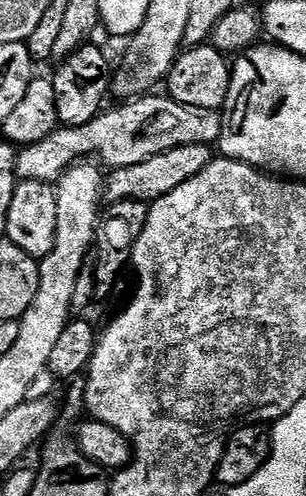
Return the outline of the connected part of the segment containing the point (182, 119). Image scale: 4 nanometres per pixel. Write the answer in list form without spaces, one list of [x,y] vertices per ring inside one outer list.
[[[142,94],[130,99],[121,104],[122,108],[110,107],[104,114],[87,122],[87,126],[61,126],[43,142],[24,145],[17,153],[18,181],[30,180],[56,185],[68,168],[90,158],[96,158],[106,169],[112,170],[147,162],[147,158],[155,158],[155,154],[163,154],[163,150],[175,150],[175,146],[213,146],[220,141],[223,123],[220,111],[183,106],[165,94],[149,95]]]

